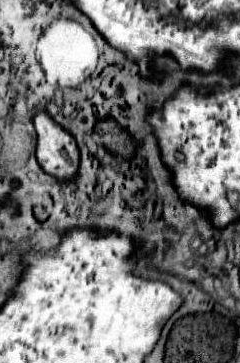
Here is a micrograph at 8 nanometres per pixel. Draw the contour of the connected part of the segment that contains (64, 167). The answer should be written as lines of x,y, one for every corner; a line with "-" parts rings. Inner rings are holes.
43,108
33,114
33,126
37,132
37,160
41,168
57,178
71,178
79,166
75,138
55,124
51,114

